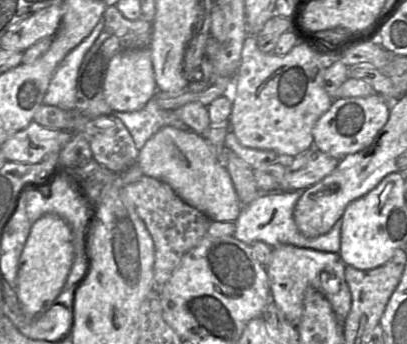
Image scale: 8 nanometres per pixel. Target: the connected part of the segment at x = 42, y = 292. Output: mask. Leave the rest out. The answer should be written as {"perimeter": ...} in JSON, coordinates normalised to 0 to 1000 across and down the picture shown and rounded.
{"perimeter":[[[111,622],[76,657],[42,770],[39,860],[59,913],[76,927],[101,922],[152,849],[182,747],[174,666],[133,622]]]}

